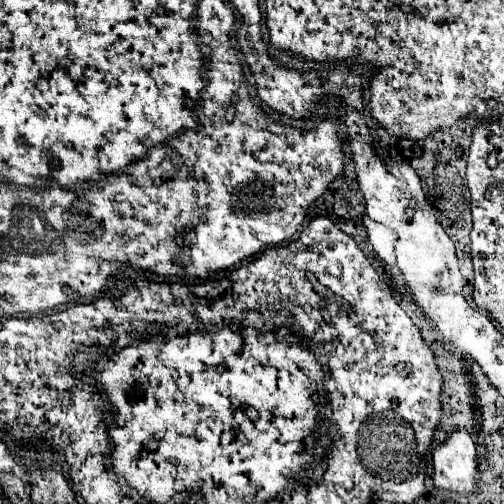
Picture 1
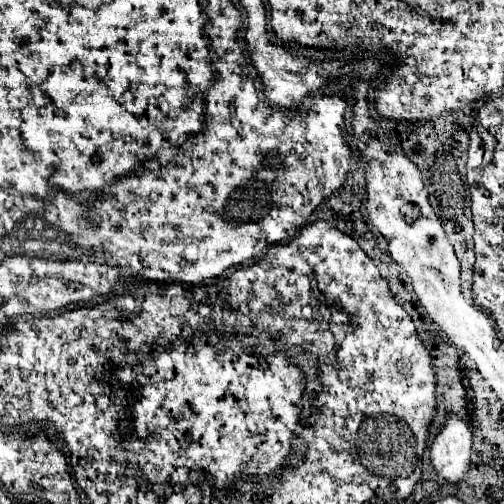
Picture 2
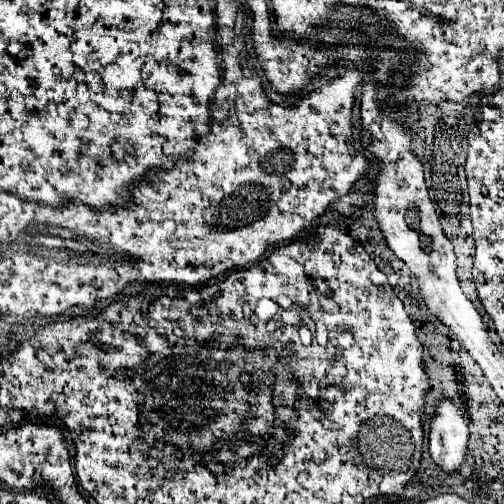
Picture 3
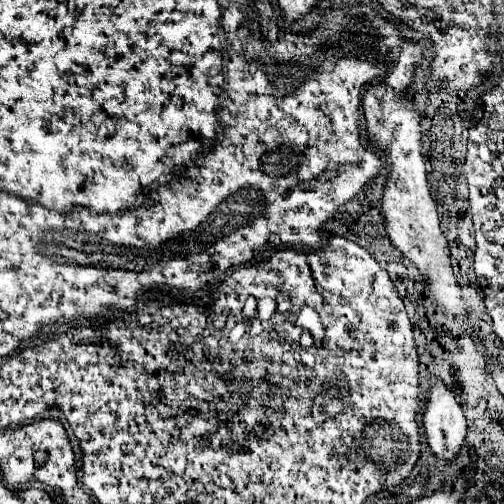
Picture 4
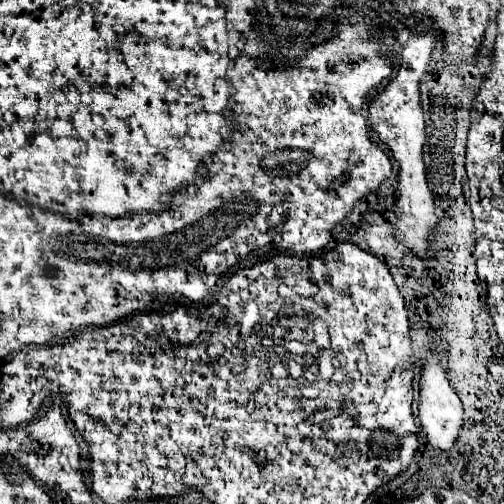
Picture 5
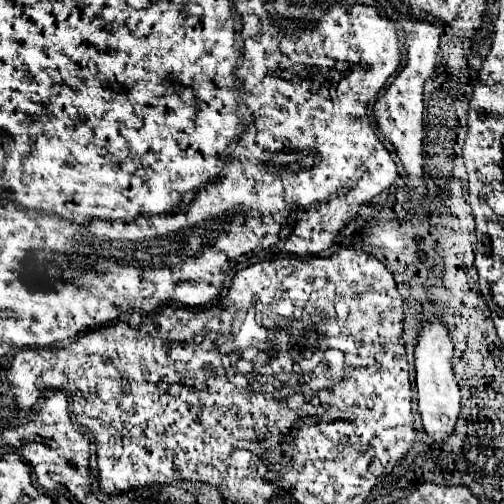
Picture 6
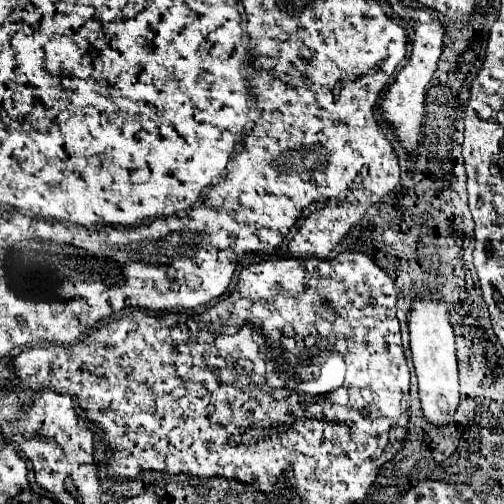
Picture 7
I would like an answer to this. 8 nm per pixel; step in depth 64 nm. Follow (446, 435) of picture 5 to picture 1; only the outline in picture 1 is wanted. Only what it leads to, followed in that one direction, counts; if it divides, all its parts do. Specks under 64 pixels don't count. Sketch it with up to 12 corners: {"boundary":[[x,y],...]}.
{"boundary":[[452,432],[434,450],[436,488],[466,496],[480,480],[474,440]]}

